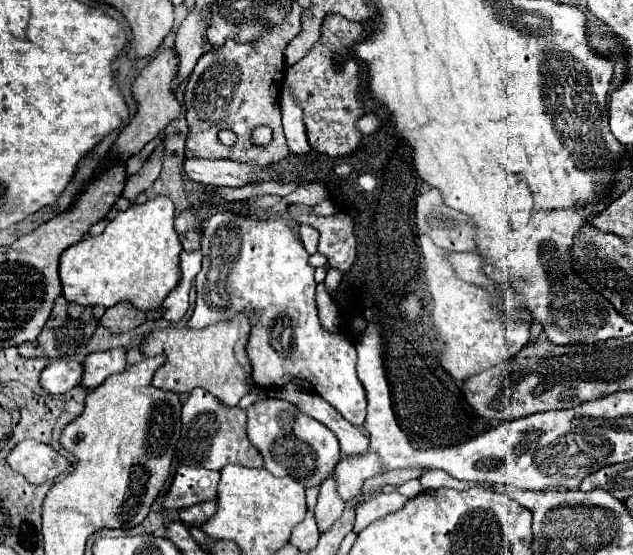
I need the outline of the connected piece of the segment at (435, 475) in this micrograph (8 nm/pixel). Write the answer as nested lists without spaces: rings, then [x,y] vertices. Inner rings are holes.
[[[426,471],[422,477],[420,477],[420,483],[422,483],[422,489],[440,489],[440,487],[454,487],[454,489],[468,489],[468,487],[474,487],[474,483],[468,483],[468,481],[456,481],[454,477],[450,477],[448,473],[444,471]]]

